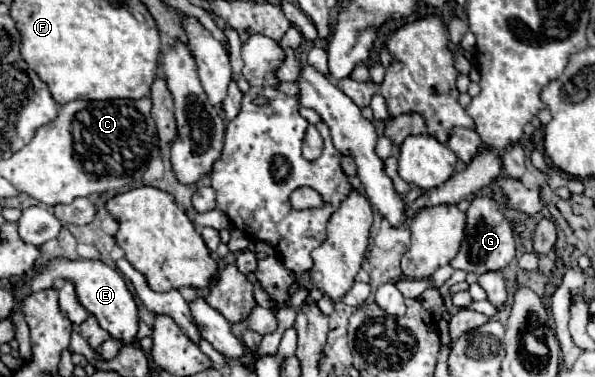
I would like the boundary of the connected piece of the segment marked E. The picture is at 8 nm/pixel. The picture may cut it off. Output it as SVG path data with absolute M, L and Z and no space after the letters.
M55 259L49 263L49 267L41 269L39 275L33 279L31 283L31 291L43 291L53 287L55 279L69 279L75 283L75 291L77 297L81 301L81 305L93 313L99 321L99 325L111 333L111 337L123 341L125 345L135 345L137 343L137 331L139 331L139 309L137 303L131 295L131 291L127 289L123 277L119 271L111 269L109 265L105 265L103 261L87 261L87 259L79 259L79 261L69 261L69 259Z

